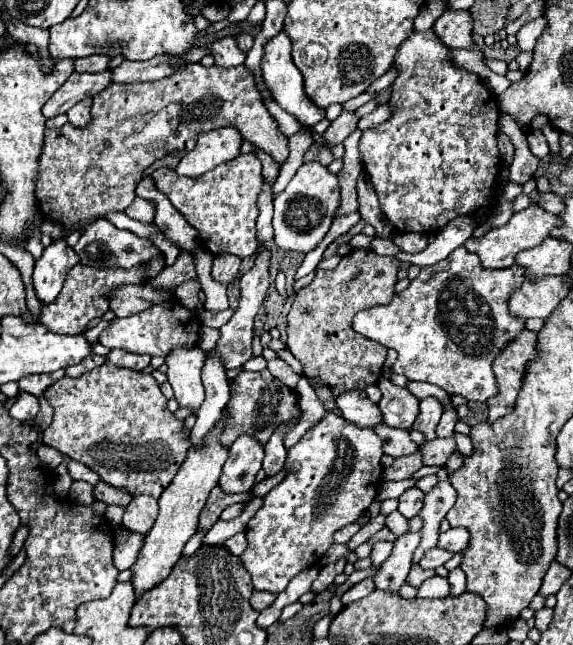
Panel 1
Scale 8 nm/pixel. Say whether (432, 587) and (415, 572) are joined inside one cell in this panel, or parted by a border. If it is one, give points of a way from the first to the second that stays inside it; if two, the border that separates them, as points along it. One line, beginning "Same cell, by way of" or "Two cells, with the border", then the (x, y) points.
Two cells, with the border (417, 588), (426, 579), (429, 579), (430, 577), (433, 577), (437, 574)

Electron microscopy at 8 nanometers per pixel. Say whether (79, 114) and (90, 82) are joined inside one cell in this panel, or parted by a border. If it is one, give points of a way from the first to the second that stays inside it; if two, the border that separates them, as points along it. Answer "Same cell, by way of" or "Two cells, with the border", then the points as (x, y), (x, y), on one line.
Two cells, with the border (66, 114), (74, 105), (79, 104), (79, 102), (82, 102), (84, 99), (87, 99), (88, 97), (93, 98)

